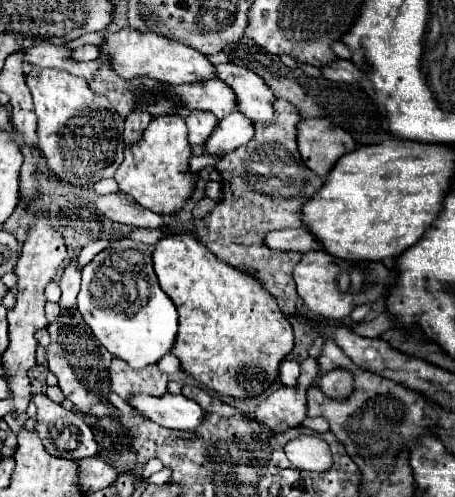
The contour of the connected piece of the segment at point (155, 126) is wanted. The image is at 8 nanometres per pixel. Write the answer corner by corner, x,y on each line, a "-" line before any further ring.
181,115
155,117
133,147
125,149
125,161
115,173
119,191
133,197
141,207
159,215
177,215
193,195
193,175
189,171
191,145

